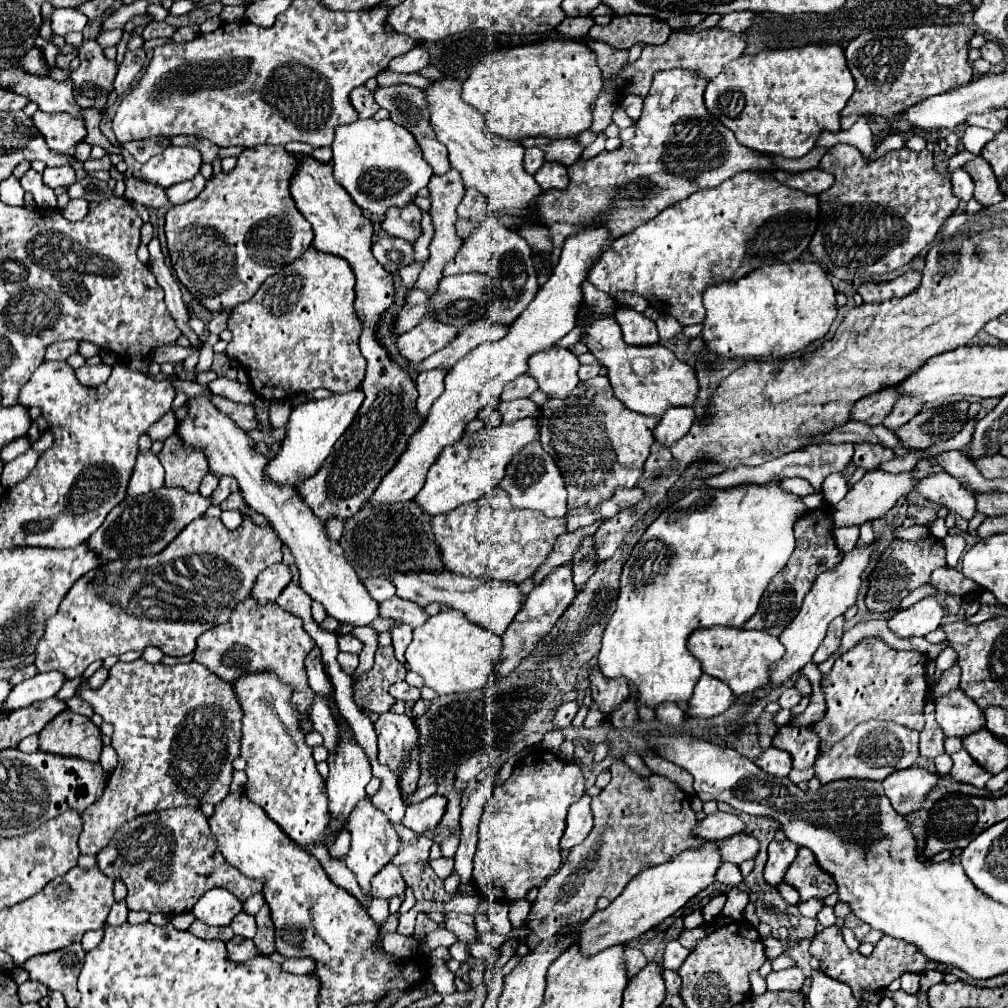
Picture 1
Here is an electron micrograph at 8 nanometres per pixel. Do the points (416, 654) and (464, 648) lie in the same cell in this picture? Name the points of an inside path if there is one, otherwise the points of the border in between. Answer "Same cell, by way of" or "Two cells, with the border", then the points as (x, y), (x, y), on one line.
Same cell, by way of (440, 650)

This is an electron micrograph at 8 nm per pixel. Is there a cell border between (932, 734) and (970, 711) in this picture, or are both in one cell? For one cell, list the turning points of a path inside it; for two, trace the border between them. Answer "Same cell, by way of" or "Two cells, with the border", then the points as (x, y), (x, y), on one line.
Two cells, with the border (934, 701), (934, 704), (936, 705), (935, 719), (936, 722), (940, 725), (940, 728), (942, 728), (942, 730), (944, 731), (945, 736)

